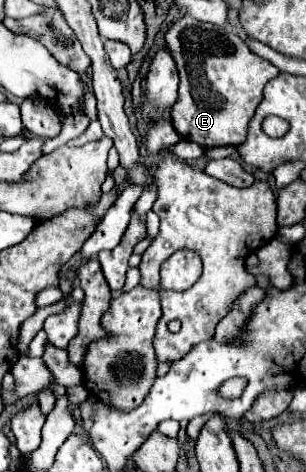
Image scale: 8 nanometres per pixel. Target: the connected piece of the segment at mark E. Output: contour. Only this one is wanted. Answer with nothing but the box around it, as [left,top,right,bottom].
[165,16,281,148]

